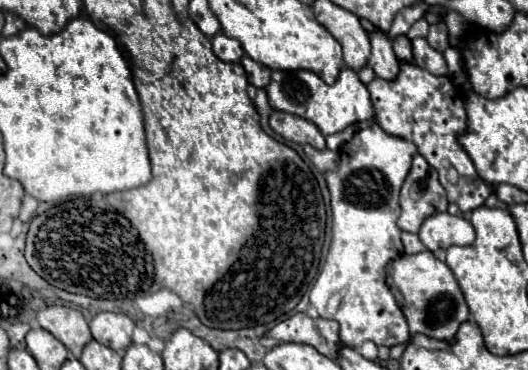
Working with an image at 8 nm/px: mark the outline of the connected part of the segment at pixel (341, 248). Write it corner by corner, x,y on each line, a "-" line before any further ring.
373,123
339,149
339,169
325,175
331,191
333,239
328,241
326,258
321,252
318,274
308,287
311,305
305,315
335,319
341,325
341,341
349,347
359,347
367,339
393,347
409,339
407,321
385,283
385,267
403,255
397,227
399,191
417,153
415,143
389,135

